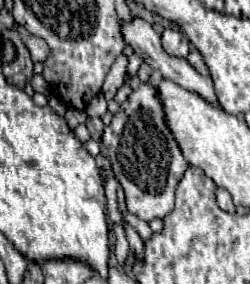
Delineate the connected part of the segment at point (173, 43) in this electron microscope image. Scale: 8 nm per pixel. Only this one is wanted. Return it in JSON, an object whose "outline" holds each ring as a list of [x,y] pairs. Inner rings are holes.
{"outline":[[[164,29],[162,33],[162,47],[168,55],[186,57],[188,55],[188,39],[180,29]]]}

